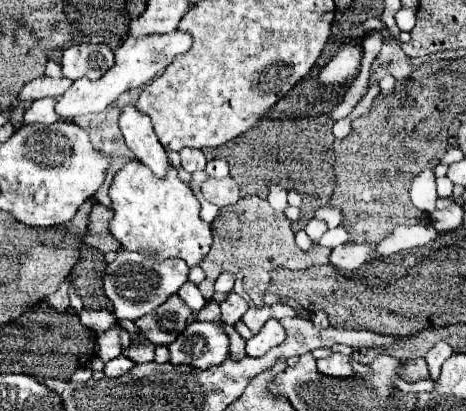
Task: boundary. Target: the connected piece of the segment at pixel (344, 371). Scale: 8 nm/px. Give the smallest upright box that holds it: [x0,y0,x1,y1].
[317,352,353,378]

